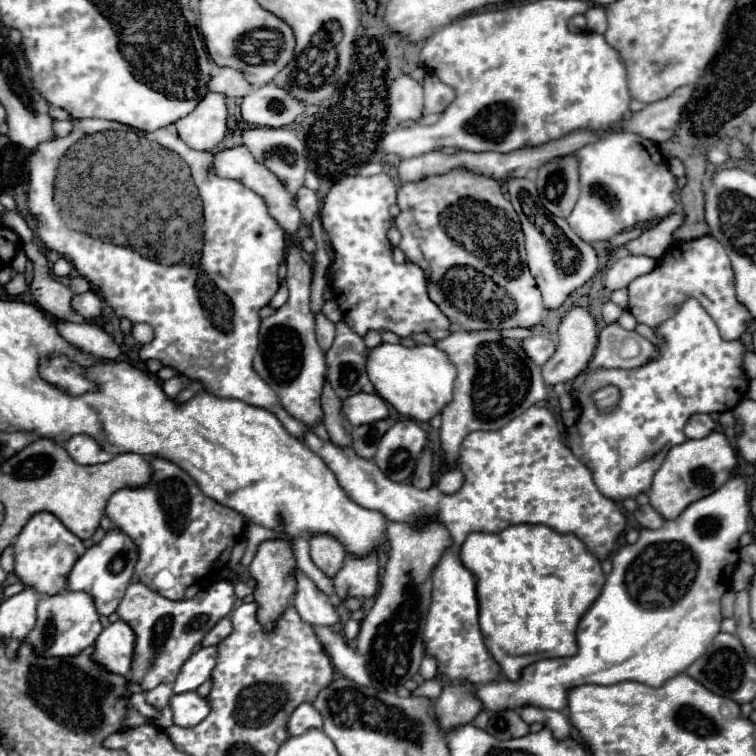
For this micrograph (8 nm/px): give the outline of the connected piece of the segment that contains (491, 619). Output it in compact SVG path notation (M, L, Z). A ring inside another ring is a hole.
M519 524L519 526L509 526L507 530L499 532L499 534L483 534L483 532L473 532L467 536L465 544L461 546L461 562L475 574L477 578L477 598L479 598L479 626L483 632L483 640L487 650L491 652L491 656L495 658L495 662L501 666L503 676L509 678L511 682L517 682L523 674L523 670L539 660L545 658L567 658L567 656L575 656L577 654L577 638L575 638L575 630L577 624L581 620L581 616L591 608L591 604L597 600L597 596L601 594L601 588L605 584L605 574L601 570L599 560L587 552L587 548L583 546L583 542L573 536L573 534L559 534L555 530L551 530L549 526L527 526L527 524Z

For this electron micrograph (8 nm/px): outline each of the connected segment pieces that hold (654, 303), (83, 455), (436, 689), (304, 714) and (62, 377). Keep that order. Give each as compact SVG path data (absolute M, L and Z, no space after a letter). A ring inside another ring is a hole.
M701 236L689 242L675 242L653 272L635 278L629 284L629 312L639 324L649 326L653 332L669 320L683 302L689 298L699 300L699 304L711 314L721 336L725 340L737 340L749 322L749 310L735 296L733 268L723 246L713 236Z
M75 434L65 442L65 450L69 456L79 464L101 464L109 462L113 454L105 452L91 436L87 434Z
M439 678L435 680L425 680L419 688L413 690L415 696L429 696L431 700L435 700L439 694L441 694L441 688L443 688L443 682Z
M301 704L289 718L287 730L291 732L291 736L301 736L303 732L317 728L323 728L323 716L319 714L319 710L315 710L313 704Z
M53 356L49 360L41 360L41 376L73 396L85 394L87 390L95 388L93 382L85 380L83 370L73 362L69 362L65 356Z

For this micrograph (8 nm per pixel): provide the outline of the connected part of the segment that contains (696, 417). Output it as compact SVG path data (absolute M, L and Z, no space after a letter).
M693 414L685 426L687 438L705 438L715 430L715 422L709 414Z

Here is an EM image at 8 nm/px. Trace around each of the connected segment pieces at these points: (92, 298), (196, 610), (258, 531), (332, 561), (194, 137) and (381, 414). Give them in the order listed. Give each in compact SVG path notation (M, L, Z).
M93 290L83 292L83 294L75 294L71 306L73 306L73 310L77 310L79 314L83 314L87 322L95 320L95 318L101 314L101 298L99 298Z
M217 580L209 588L199 590L191 600L167 600L161 594L149 590L145 584L131 584L117 608L121 620L135 630L135 658L131 680L141 684L143 690L151 690L161 682L175 682L183 662L195 652L203 636L225 618L235 604L233 582Z
M251 524L249 530L247 530L247 550L245 550L243 558L241 558L241 566L247 568L247 566L251 564L253 556L255 556L255 552L257 552L257 546L259 546L263 540L277 538L277 536L279 536L279 534L275 534L275 532L269 530L269 528L263 528L263 526L255 526L255 524Z
M311 534L309 536L309 548L311 548L311 560L327 576L333 578L339 572L339 566L343 566L345 546L335 536Z
M207 94L191 114L175 122L175 128L189 148L211 152L227 132L225 96Z
M353 394L343 400L343 414L351 422L351 426L361 426L367 422L377 422L379 418L387 418L387 402L381 400L379 394Z

